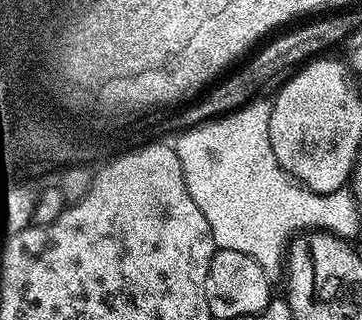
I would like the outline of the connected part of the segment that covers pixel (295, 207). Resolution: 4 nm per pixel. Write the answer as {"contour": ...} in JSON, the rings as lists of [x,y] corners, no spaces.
{"contour":[[[255,100],[246,103],[221,118],[199,122],[181,131],[176,149],[186,180],[186,187],[210,225],[217,249],[232,249],[244,252],[258,261],[267,272],[274,272],[284,262],[284,255],[292,239],[307,228],[319,228],[328,232],[335,229],[330,219],[331,195],[312,192],[301,182],[295,182],[282,167],[276,143],[268,136],[272,120],[272,105],[269,101]]]}

